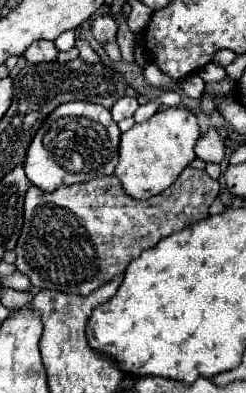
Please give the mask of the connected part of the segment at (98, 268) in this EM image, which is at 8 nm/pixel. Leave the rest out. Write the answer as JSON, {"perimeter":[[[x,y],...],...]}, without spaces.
{"perimeter":[[[186,168],[174,184],[170,184],[156,198],[138,202],[126,198],[114,176],[96,178],[72,186],[62,186],[56,192],[44,192],[30,184],[24,196],[24,228],[16,246],[16,268],[26,274],[34,288],[60,290],[66,294],[88,296],[98,286],[108,284],[114,276],[122,274],[132,260],[136,260],[146,248],[158,244],[162,238],[184,230],[208,216],[208,206],[218,196],[220,184],[212,180],[204,170]]]}

